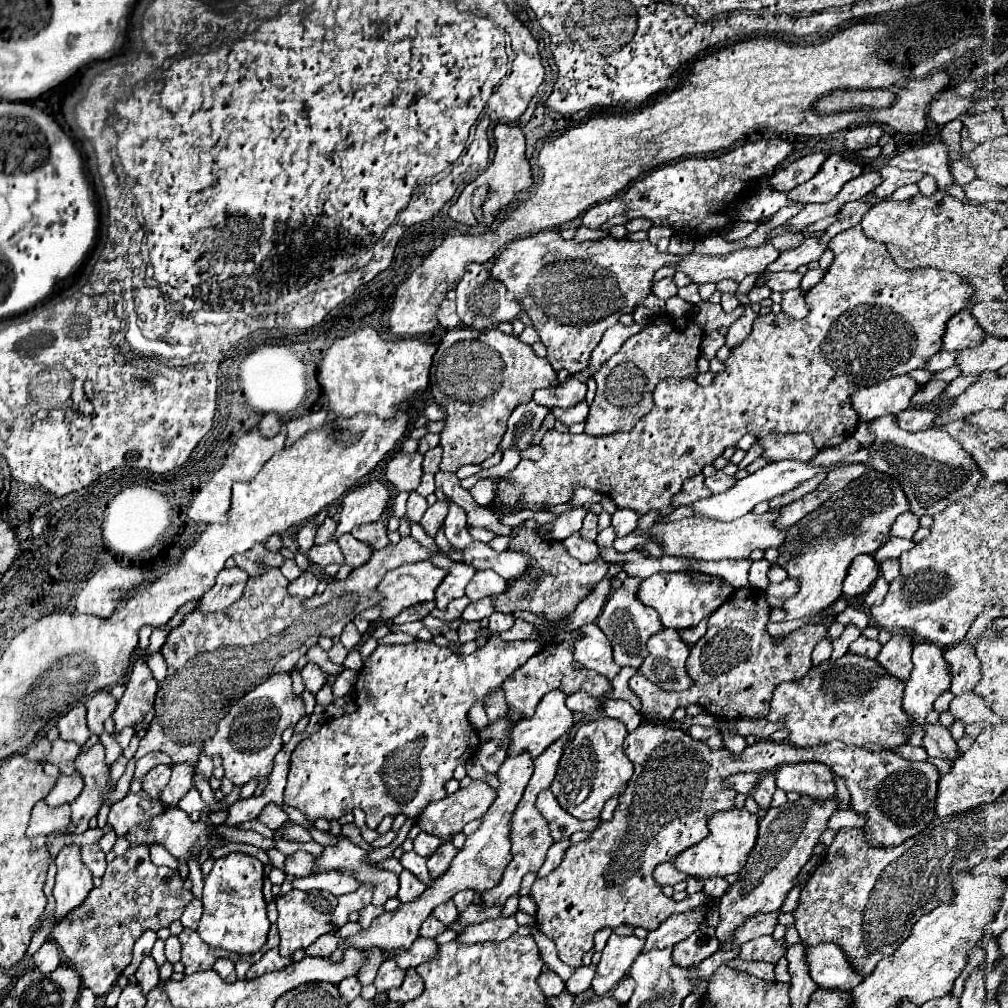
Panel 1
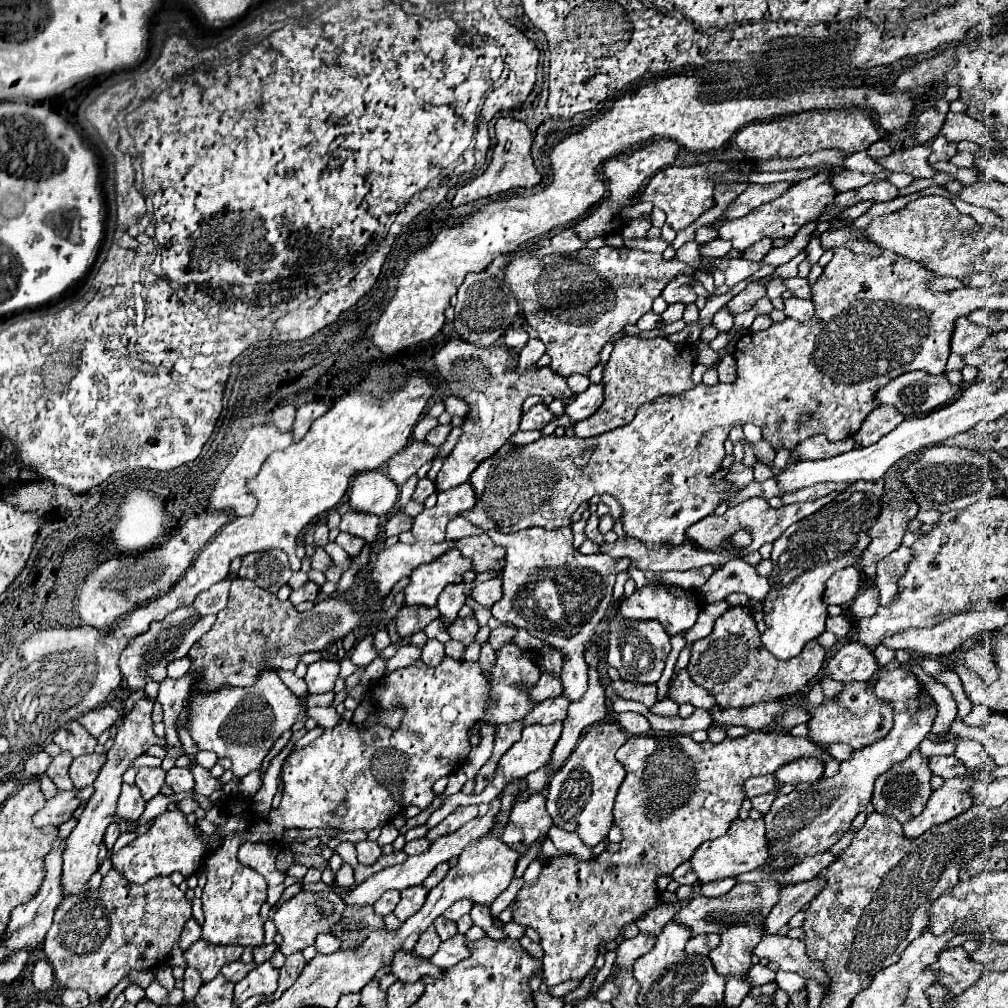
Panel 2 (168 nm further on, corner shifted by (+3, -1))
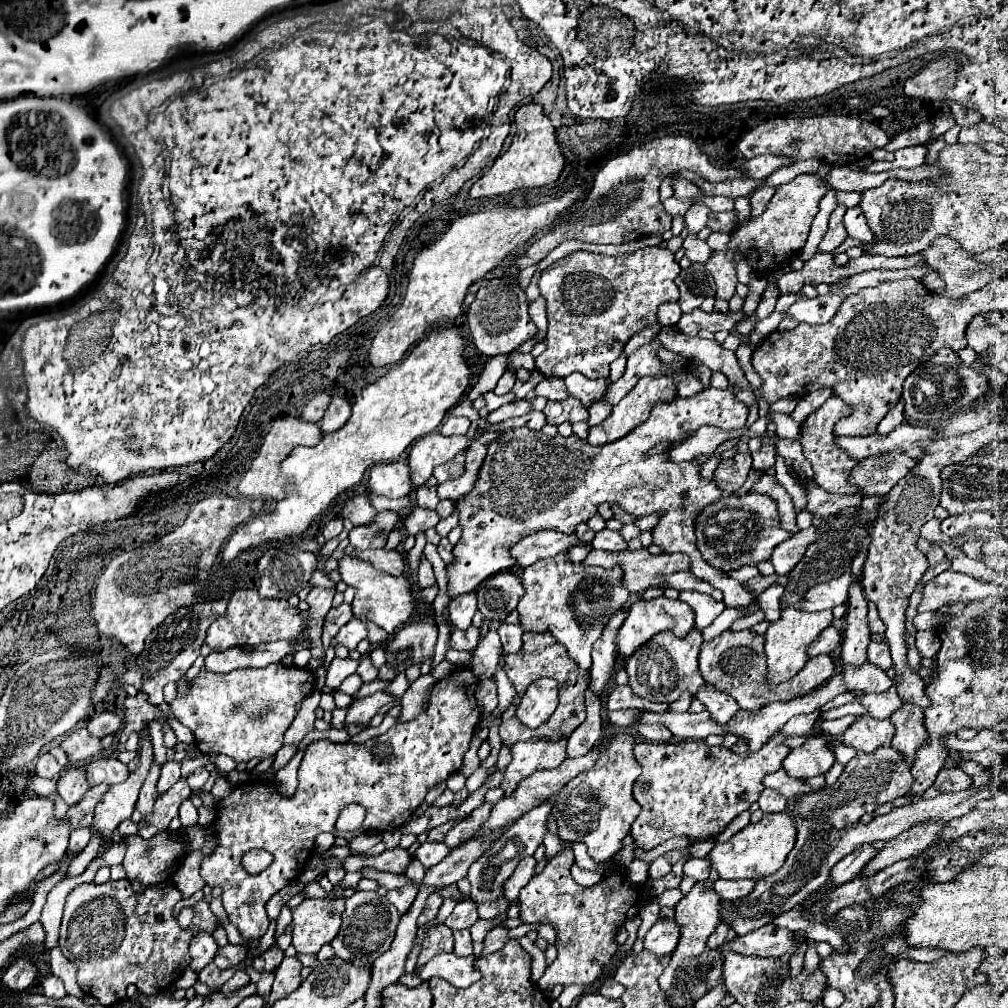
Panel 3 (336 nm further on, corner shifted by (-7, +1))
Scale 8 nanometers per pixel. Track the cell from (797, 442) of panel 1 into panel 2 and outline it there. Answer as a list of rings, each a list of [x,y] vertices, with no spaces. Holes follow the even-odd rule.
[[[816,435],[816,437],[808,437],[802,443],[796,445],[796,451],[800,455],[800,459],[830,459],[836,455],[842,455],[850,449],[860,447],[852,437],[842,439],[842,441],[828,441],[824,435]]]

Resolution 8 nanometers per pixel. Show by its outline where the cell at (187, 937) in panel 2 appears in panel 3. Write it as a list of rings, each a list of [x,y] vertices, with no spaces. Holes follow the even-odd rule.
[[[206,931],[198,933],[196,939],[190,941],[190,957],[192,957],[190,967],[198,973],[202,967],[206,967],[214,959],[216,949],[218,949],[218,945],[210,933],[206,933]]]

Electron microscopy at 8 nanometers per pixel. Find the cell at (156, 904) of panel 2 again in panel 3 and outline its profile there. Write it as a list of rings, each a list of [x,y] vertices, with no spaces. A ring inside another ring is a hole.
[[[128,879],[108,881],[104,885],[82,883],[74,887],[72,893],[66,897],[58,943],[62,947],[62,953],[72,963],[78,965],[80,989],[86,995],[92,995],[100,1005],[106,1005],[106,1007],[120,1003],[126,997],[126,987],[130,983],[134,983],[144,995],[154,995],[168,989],[190,965],[190,955],[188,955],[190,939],[200,931],[212,933],[214,927],[218,925],[218,919],[210,911],[208,903],[198,901],[196,905],[192,905],[194,917],[192,917],[190,927],[182,929],[178,925],[178,919],[174,917],[174,907],[178,901],[182,901],[182,893],[172,883],[168,883],[164,889],[160,885],[144,887],[144,891],[140,893],[134,893],[132,883]]]

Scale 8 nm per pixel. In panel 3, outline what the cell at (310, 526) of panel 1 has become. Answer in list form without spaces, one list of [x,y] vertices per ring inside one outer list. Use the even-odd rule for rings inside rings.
[[[352,557],[340,559],[338,573],[340,573],[340,577],[342,577],[342,581],[346,585],[356,587],[356,597],[352,601],[354,617],[366,615],[370,621],[380,625],[384,631],[394,633],[396,627],[402,625],[404,621],[408,621],[410,615],[414,613],[414,597],[410,593],[410,581],[406,577],[402,577],[402,575],[400,577],[386,575],[386,573],[374,569],[368,561],[352,559]]]

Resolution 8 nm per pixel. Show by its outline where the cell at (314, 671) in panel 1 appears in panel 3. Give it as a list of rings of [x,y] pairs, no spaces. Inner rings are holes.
[[[336,657],[336,659],[330,663],[330,667],[328,667],[326,687],[338,689],[340,683],[342,683],[348,675],[356,673],[356,669],[358,669],[358,661],[350,659],[350,657],[346,657],[346,659],[338,659],[338,657]]]

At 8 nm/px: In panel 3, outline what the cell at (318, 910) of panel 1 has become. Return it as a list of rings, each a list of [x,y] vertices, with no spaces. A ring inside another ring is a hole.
[[[304,899],[292,909],[292,945],[298,953],[318,953],[324,943],[330,943],[340,929],[340,915],[346,899]]]

